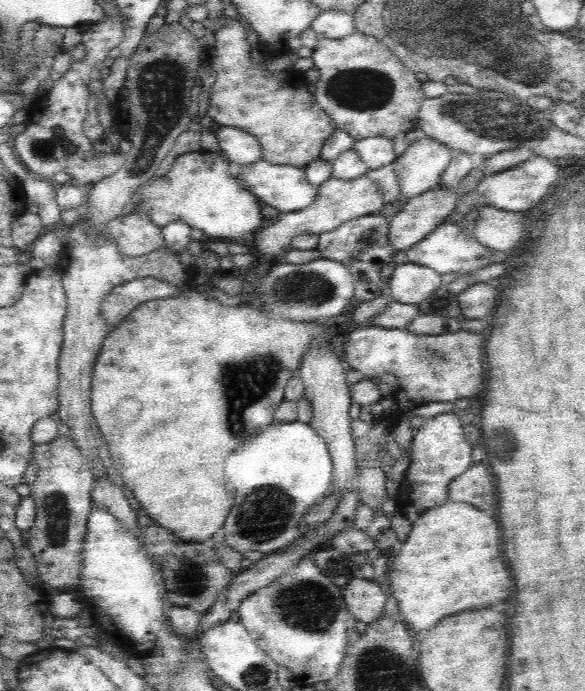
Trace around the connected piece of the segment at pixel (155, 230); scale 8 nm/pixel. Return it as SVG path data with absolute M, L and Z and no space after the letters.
M135 211L126 217L114 218L107 224L107 232L109 232L108 239L118 245L118 252L128 257L144 256L164 245L161 227L150 221L148 213L144 211Z

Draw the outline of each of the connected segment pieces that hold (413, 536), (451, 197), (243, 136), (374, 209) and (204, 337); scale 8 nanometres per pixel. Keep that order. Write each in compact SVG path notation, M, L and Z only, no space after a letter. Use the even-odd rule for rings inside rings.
M448 500L446 504L421 514L413 522L411 530L399 550L400 556L394 562L388 561L390 568L387 567L387 572L390 570L390 589L400 604L400 612L408 629L416 632L432 630L434 624L438 624L444 616L452 616L462 610L490 608L494 602L506 600L512 594L510 572L500 556L500 526L492 516L476 510L466 502Z
M435 186L418 196L409 198L402 210L389 221L388 241L392 244L392 249L398 251L408 250L423 238L426 238L434 229L445 221L445 218L454 210L458 193L453 188Z
M221 126L217 130L220 150L236 164L252 164L262 159L262 148L256 137L234 126Z
M366 175L351 181L328 177L317 186L316 200L302 210L280 213L280 216L268 224L263 223L256 232L256 248L264 254L266 260L276 260L288 252L288 246L294 237L301 234L322 234L336 230L343 222L354 220L359 216L377 214L384 206L384 197L380 185Z
M189 290L179 292L178 296L164 298L162 300L152 299L149 302L140 304L127 318L120 322L119 326L111 328L108 337L104 340L100 355L96 359L92 384L91 384L91 411L98 425L98 429L104 437L104 441L108 444L112 461L118 470L118 474L122 476L124 484L134 492L136 500L142 504L142 508L148 512L148 516L158 522L160 526L170 530L172 534L176 534L182 540L188 542L202 542L212 538L216 532L219 532L224 526L224 520L232 508L234 502L234 494L226 490L226 480L224 480L224 458L244 446L252 436L256 436L262 428L266 428L268 424L272 424L272 416L274 416L274 408L284 400L283 394L288 381L298 373L300 369L300 360L311 345L325 334L330 334L330 330L322 330L322 326L317 323L295 322L288 319L272 318L263 308L252 308L252 306L224 306L220 304L216 298L208 298L202 292ZM254 394L260 396L256 400L262 400L258 404L262 406L248 406L252 402Z

